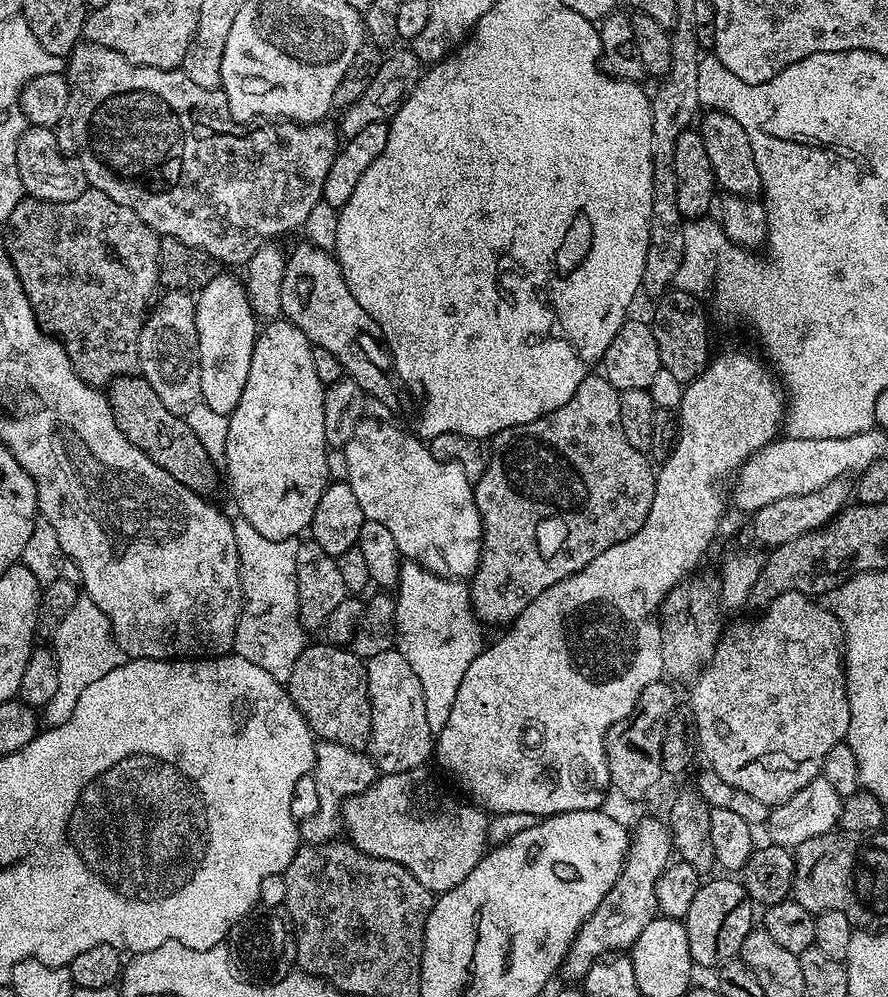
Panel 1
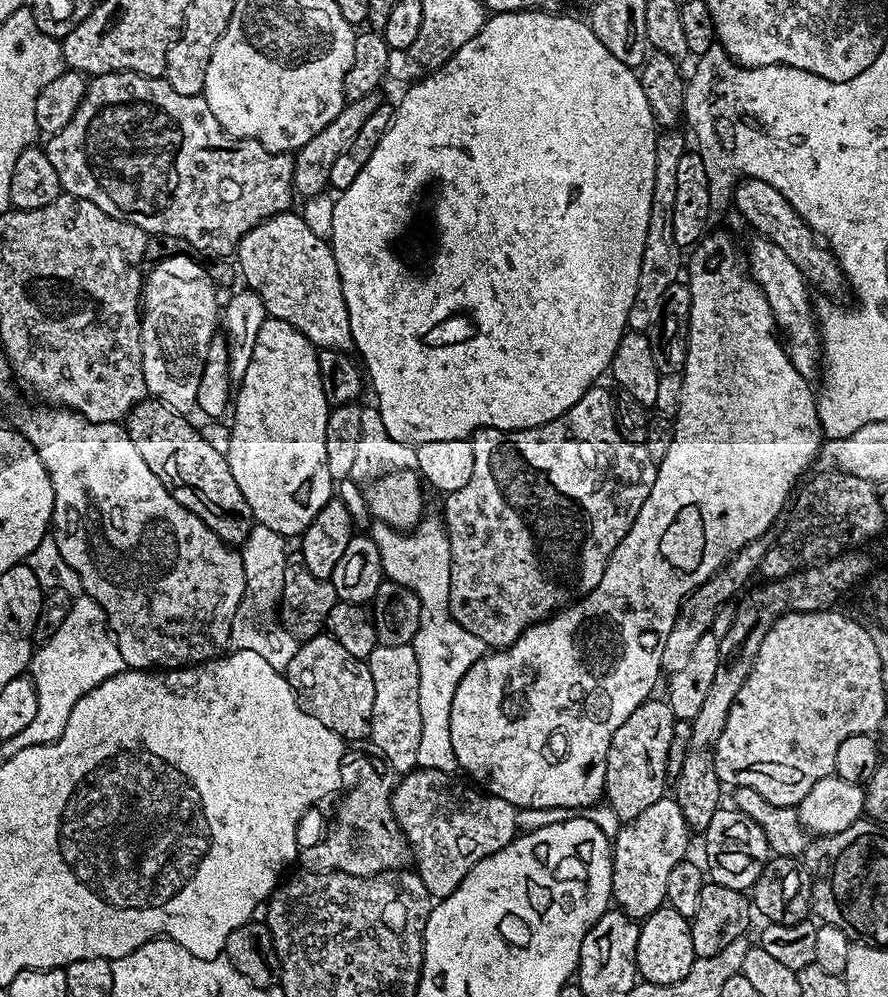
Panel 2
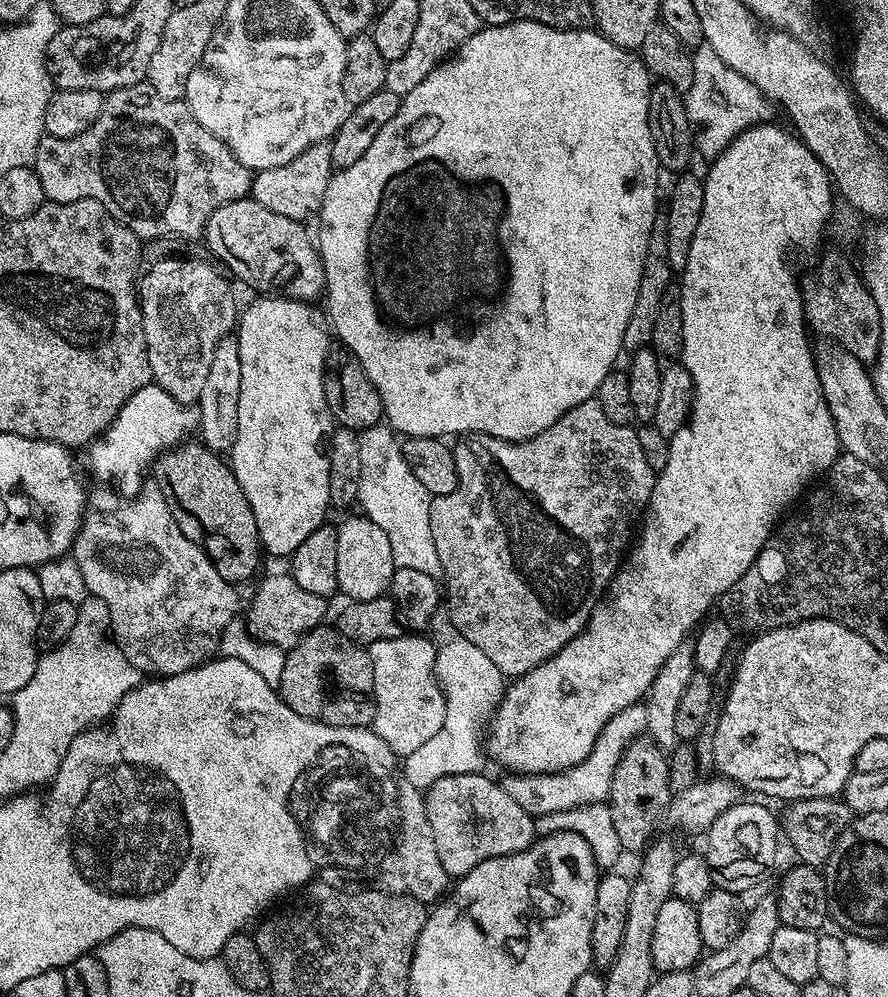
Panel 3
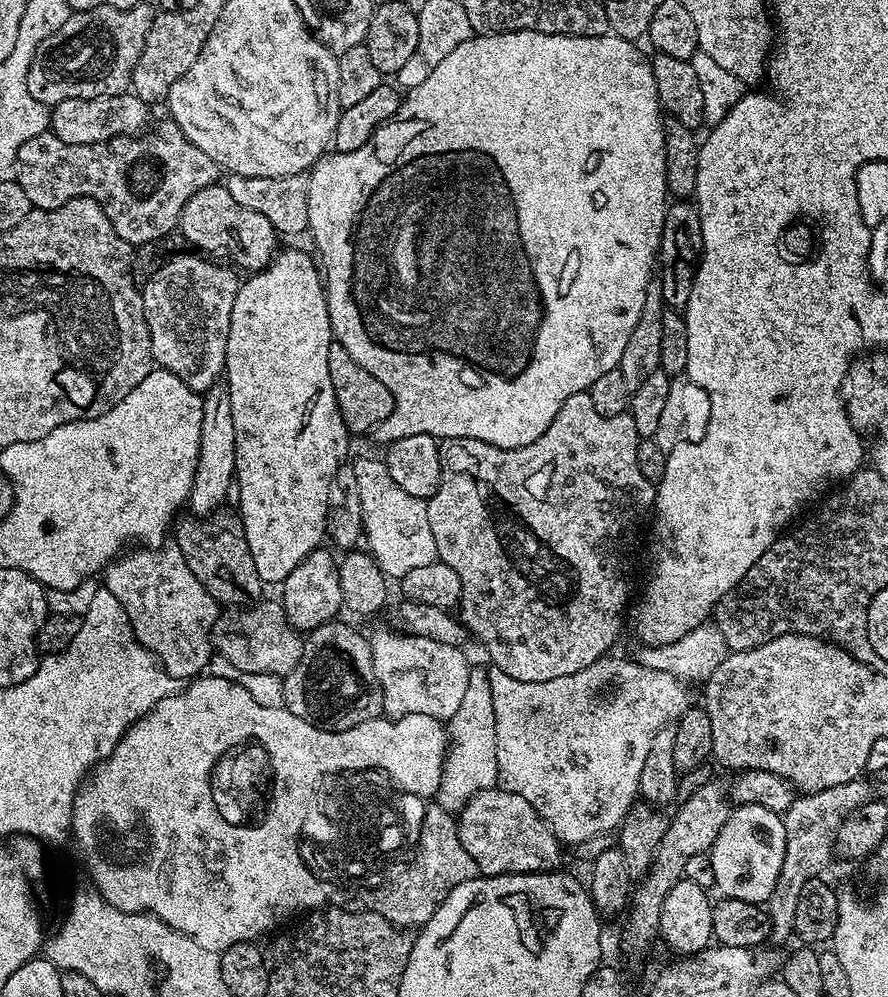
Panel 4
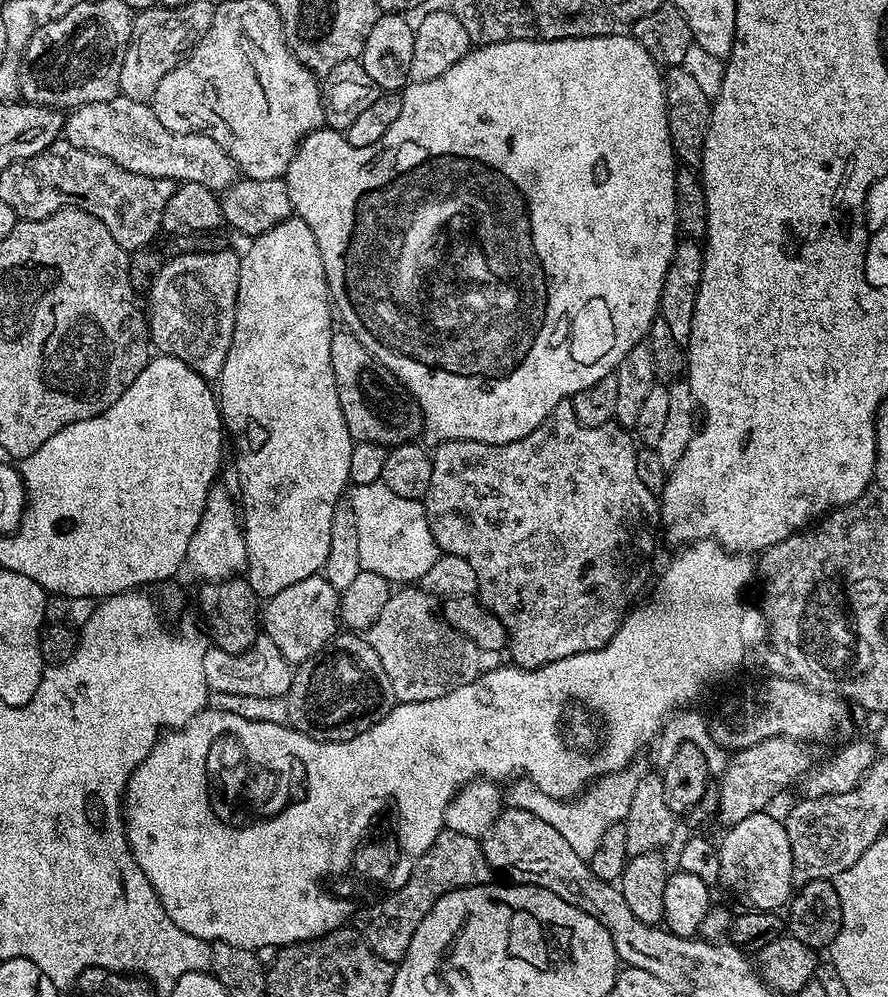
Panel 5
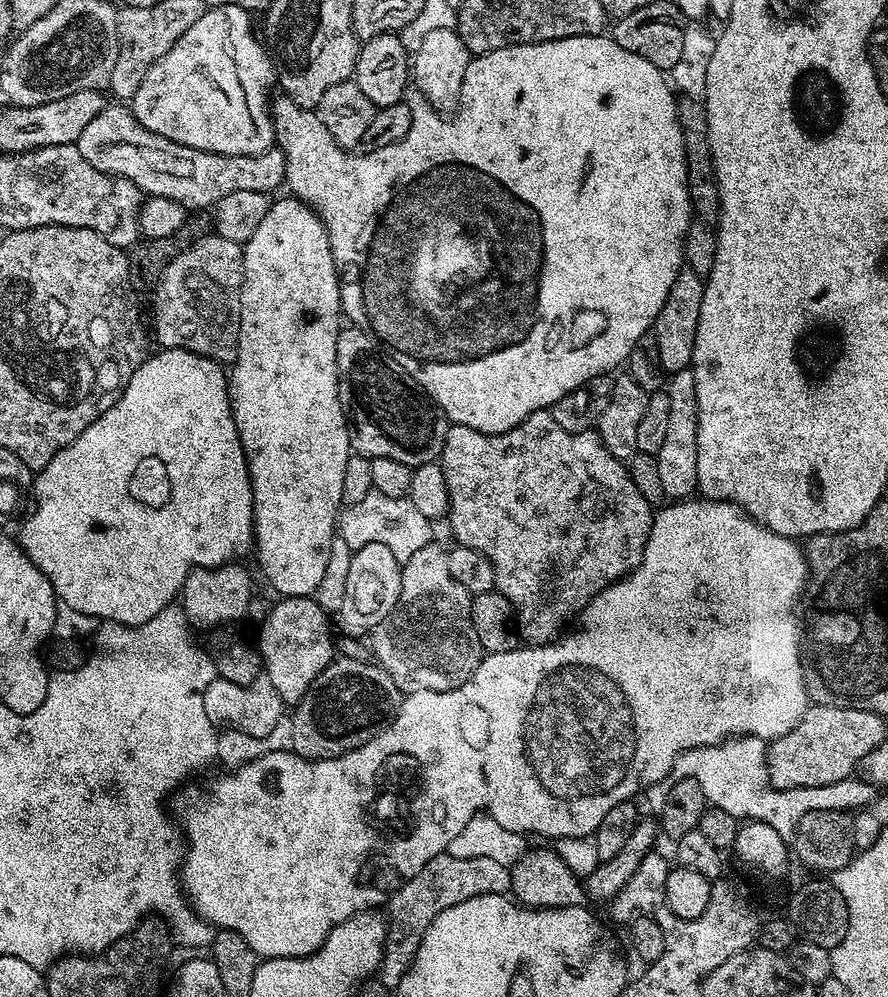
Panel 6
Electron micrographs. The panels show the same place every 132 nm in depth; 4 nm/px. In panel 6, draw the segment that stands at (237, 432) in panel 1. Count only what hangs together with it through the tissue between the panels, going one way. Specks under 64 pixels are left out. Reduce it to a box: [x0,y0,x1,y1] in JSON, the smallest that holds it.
[228,200,352,596]

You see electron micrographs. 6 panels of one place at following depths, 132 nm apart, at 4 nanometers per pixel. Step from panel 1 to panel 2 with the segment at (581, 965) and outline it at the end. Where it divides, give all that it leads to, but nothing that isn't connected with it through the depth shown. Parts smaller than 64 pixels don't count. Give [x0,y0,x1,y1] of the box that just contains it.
[612,798,690,922]

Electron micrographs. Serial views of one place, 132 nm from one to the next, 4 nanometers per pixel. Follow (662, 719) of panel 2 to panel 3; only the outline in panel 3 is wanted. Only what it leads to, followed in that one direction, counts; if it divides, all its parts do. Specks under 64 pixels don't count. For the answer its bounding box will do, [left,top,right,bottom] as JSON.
[606,738,673,853]

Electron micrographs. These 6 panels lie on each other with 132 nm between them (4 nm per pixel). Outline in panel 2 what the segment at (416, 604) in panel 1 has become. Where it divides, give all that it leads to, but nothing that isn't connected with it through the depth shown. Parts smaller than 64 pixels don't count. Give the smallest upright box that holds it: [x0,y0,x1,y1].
[370,518,486,774]

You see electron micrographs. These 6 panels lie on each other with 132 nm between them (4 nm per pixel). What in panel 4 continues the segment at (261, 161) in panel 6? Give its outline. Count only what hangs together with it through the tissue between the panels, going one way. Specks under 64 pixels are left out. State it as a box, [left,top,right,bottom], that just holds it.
[50,94,149,144]

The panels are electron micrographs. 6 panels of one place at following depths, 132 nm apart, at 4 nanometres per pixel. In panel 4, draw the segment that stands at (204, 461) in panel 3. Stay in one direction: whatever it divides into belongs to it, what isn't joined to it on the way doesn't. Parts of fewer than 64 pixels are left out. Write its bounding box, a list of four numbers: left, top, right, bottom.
[174,510,262,606]

